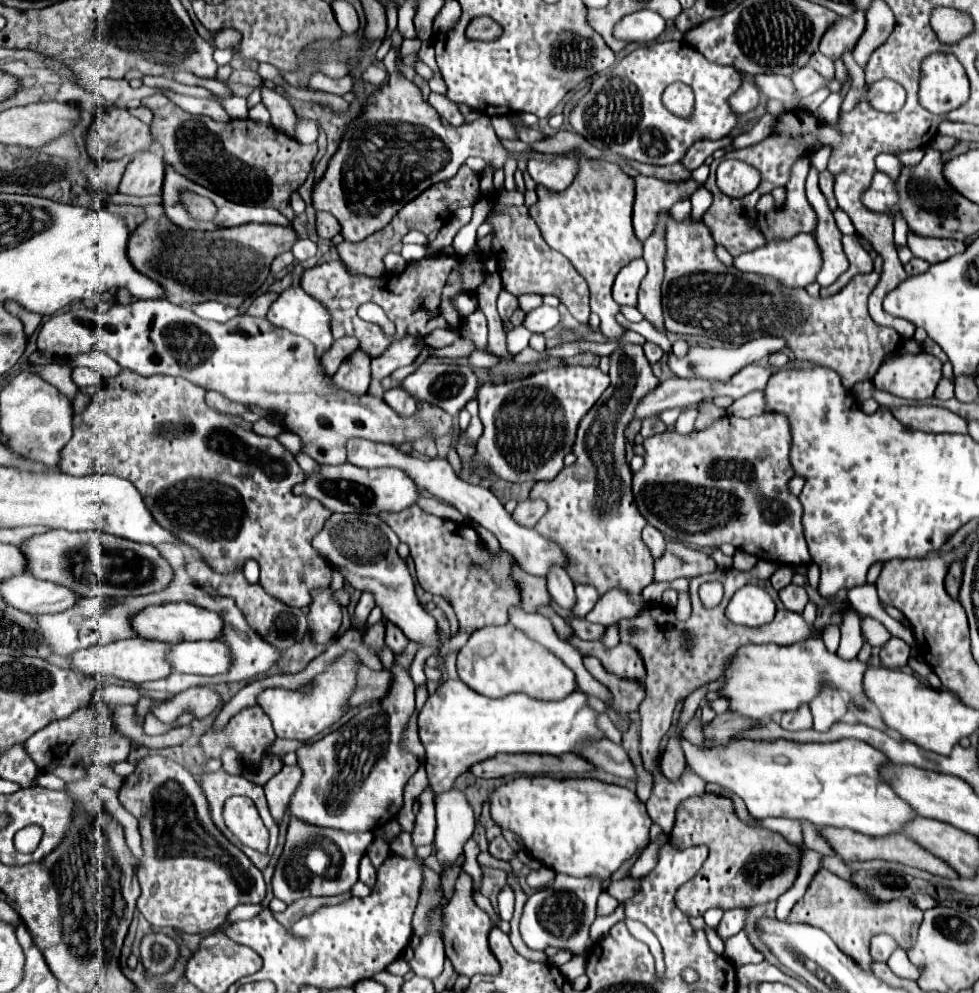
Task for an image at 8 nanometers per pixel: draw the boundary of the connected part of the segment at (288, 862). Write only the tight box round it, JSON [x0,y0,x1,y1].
[272,819,374,905]

